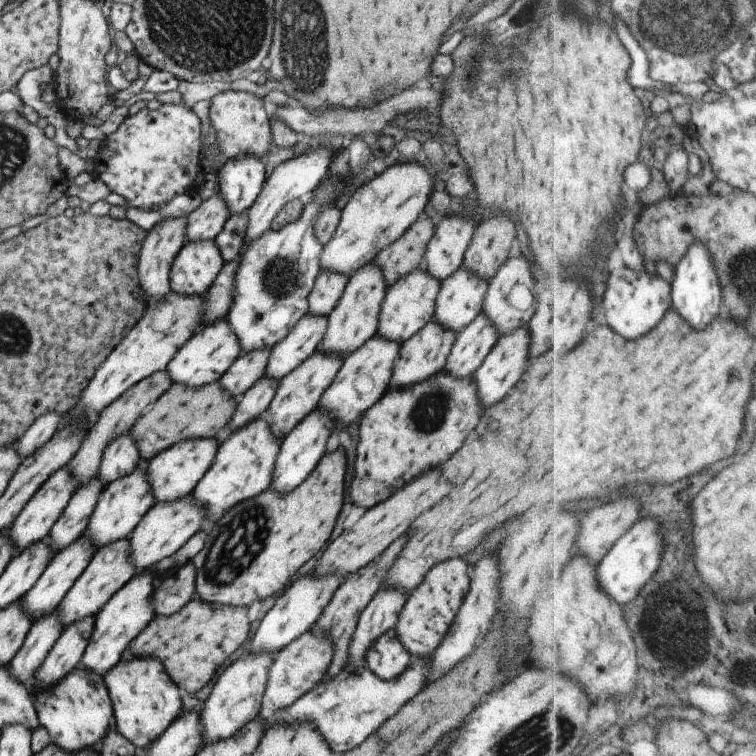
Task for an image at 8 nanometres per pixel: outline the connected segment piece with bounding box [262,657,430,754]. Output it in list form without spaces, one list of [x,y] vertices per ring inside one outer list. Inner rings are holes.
[[[411,657],[409,666],[401,676],[393,680],[379,680],[364,663],[345,665],[335,676],[317,683],[293,704],[277,711],[272,717],[263,718],[264,730],[275,723],[302,723],[305,720],[317,724],[323,740],[331,752],[343,754],[359,746],[371,732],[375,732],[389,716],[393,716],[407,700],[411,700],[427,682],[429,657]]]

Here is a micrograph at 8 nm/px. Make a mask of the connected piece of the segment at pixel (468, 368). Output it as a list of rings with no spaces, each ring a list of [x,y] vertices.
[[[480,313],[468,326],[456,333],[442,371],[455,378],[472,376],[498,338],[487,316]]]

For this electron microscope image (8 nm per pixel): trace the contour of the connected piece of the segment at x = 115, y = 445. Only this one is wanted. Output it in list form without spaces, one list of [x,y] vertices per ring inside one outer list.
[[[129,433],[115,436],[115,440],[111,440],[103,450],[97,480],[103,486],[107,486],[109,482],[133,472],[133,468],[140,464],[140,460]]]

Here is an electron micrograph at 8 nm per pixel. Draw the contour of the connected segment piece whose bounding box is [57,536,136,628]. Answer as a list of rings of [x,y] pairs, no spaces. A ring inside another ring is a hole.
[[[129,536],[100,546],[92,556],[85,570],[73,582],[66,595],[57,606],[62,628],[86,616],[95,616],[99,609],[119,590],[136,572],[130,559]]]

